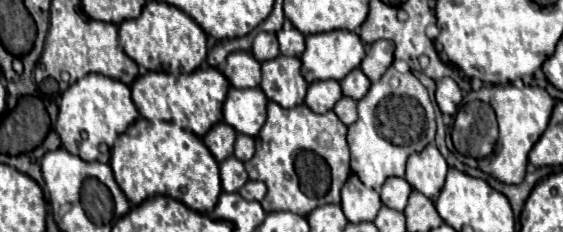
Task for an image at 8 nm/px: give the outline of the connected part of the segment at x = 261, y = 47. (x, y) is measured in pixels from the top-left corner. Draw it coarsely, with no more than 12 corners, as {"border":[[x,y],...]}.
{"border":[[260,32],[252,54],[260,62],[280,54],[276,34]]}

